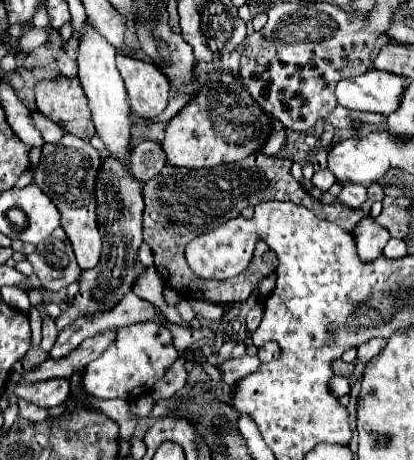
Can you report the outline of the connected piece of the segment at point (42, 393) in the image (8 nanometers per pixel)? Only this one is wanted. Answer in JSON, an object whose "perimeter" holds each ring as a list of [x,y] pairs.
{"perimeter":[[[60,377],[16,387],[18,399],[24,399],[24,401],[34,403],[44,409],[62,405],[68,399],[68,395],[70,395],[70,383],[68,383],[68,379],[60,379]]]}

